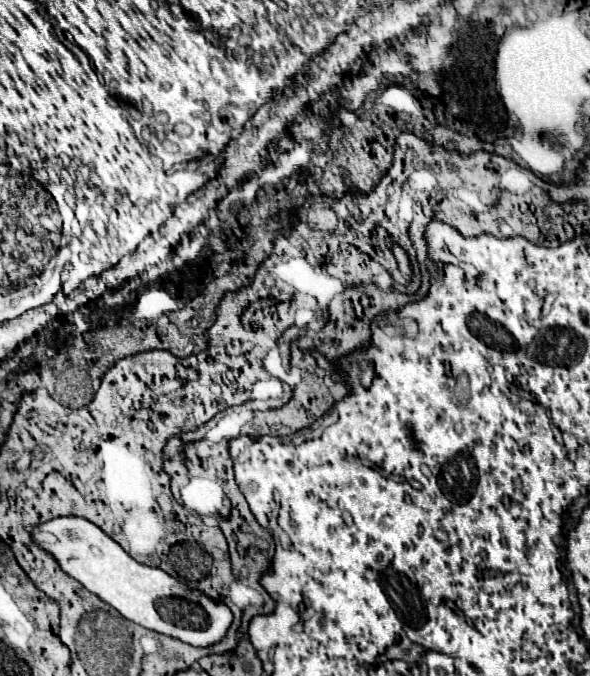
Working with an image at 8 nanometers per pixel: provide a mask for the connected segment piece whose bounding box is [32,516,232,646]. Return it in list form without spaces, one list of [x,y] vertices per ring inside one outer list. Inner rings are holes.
[[[58,516],[34,526],[32,538],[38,546],[42,546],[42,550],[54,556],[62,572],[78,580],[88,592],[96,594],[124,618],[192,646],[210,646],[226,636],[232,622],[228,606],[186,588],[160,568],[136,562],[122,550],[120,544],[116,544],[90,520],[78,516]]]

